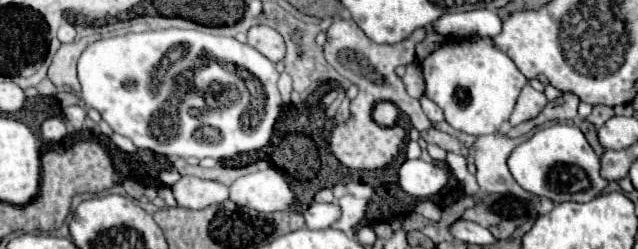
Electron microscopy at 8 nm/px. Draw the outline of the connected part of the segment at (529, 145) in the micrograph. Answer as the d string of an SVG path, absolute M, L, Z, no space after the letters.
M554 124L538 130L530 140L518 144L508 158L514 180L528 192L560 202L590 202L608 186L600 174L600 158L574 124Z

